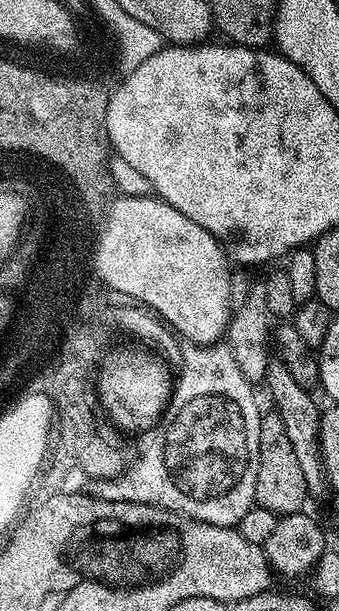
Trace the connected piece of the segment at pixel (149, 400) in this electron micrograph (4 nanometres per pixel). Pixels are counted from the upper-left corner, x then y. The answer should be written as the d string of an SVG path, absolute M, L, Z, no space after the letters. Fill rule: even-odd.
M114 350L107 351L101 359L97 373L95 393L97 401L103 413L109 421L119 430L128 434L139 434L148 431L160 420L161 414L168 406L174 391L172 376L168 374L167 365L154 357L138 350ZM130 376L138 376L134 386L122 386L128 384ZM97 384L110 384L99 386Z

